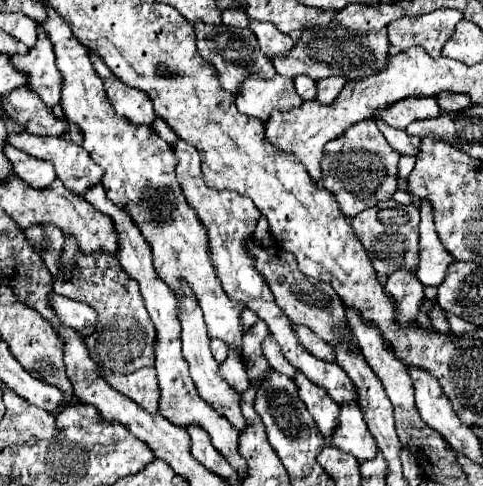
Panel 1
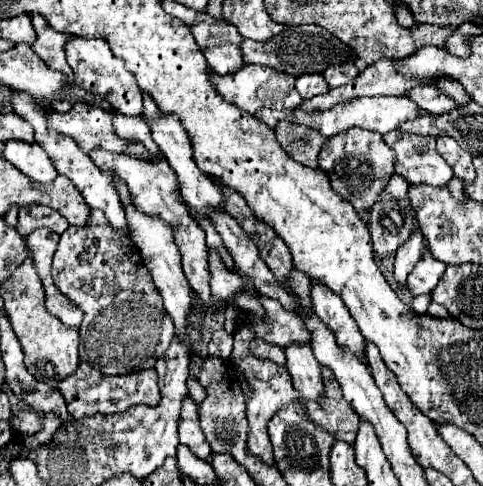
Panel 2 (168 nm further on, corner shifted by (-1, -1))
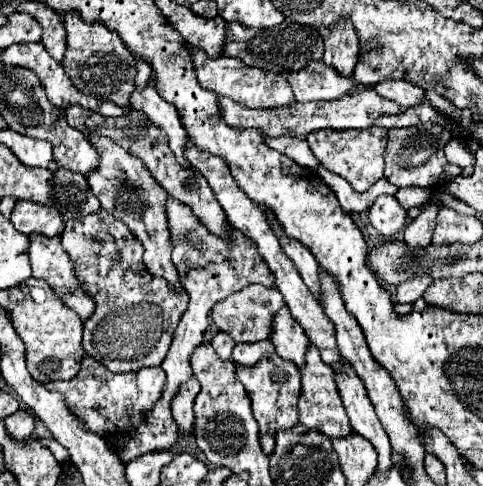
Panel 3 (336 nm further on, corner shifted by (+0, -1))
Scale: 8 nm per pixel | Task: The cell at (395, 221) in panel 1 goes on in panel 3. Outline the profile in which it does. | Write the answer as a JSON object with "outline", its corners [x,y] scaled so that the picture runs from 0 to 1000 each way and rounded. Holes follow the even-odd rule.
{"outline":[[[785,403],[764,428],[764,457],[793,481],[793,490],[814,490],[839,465],[839,453],[843,436],[814,403]]]}

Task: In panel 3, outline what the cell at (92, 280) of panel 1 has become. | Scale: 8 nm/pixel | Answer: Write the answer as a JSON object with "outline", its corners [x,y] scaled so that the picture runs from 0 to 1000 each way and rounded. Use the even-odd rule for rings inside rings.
{"outline":[[[205,428],[201,436],[180,440],[180,444],[155,444],[139,453],[135,477],[126,481],[126,502],[151,539],[151,560],[172,601],[197,617],[197,638],[172,667],[176,671],[172,675],[176,724],[193,733],[201,745],[209,745],[222,761],[251,765],[251,770],[284,765],[300,753],[329,753],[350,720],[350,708],[375,658],[375,646],[387,634],[387,621],[391,621],[387,605],[358,609],[342,576],[325,576],[308,568],[292,535],[292,523],[296,523],[292,502],[280,494],[267,469],[259,469],[259,461],[234,449],[217,428]]]}

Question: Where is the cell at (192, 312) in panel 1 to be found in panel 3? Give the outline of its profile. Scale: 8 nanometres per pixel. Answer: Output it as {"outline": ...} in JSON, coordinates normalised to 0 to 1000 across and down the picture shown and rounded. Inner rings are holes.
{"outline":[[[188,280],[184,288],[209,321],[201,350],[193,350],[180,366],[193,399],[205,407],[209,424],[222,436],[230,436],[242,453],[251,453],[275,477],[275,486],[284,486],[284,494],[296,502],[300,510],[296,539],[308,564],[321,572],[342,572],[350,580],[350,593],[362,605],[375,605],[379,593],[371,584],[371,560],[354,535],[358,502],[354,502],[354,477],[346,465],[346,436],[342,436],[342,416],[350,399],[329,387],[329,379],[317,370],[313,354],[292,337],[292,329],[271,321],[246,296],[213,280]]]}

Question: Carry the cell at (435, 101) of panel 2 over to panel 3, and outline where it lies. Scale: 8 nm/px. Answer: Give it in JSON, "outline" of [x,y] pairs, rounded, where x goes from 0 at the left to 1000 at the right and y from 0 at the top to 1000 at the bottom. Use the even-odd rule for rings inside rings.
{"outline":[[[797,165],[797,169],[785,169],[776,185],[789,198],[822,210],[830,222],[855,222],[855,218],[884,210],[880,181],[847,173],[839,165]]]}

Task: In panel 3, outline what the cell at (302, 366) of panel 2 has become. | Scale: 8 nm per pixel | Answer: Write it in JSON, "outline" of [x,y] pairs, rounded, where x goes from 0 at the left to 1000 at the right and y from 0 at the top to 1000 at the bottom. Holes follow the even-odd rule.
{"outline":[[[586,634],[565,663],[569,679],[565,679],[565,708],[569,720],[582,737],[590,741],[607,741],[611,753],[619,761],[631,757],[631,733],[640,720],[640,695],[631,691],[631,683],[619,675],[619,667],[607,658],[607,650],[598,646],[598,634]]]}

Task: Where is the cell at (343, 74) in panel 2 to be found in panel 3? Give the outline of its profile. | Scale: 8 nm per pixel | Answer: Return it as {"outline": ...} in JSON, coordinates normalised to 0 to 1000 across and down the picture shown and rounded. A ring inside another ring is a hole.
{"outline":[[[723,41],[689,49],[689,58],[669,74],[669,86],[673,86],[669,128],[694,140],[706,156],[727,160],[735,132],[743,123],[743,91],[731,66],[731,49],[723,49]]]}

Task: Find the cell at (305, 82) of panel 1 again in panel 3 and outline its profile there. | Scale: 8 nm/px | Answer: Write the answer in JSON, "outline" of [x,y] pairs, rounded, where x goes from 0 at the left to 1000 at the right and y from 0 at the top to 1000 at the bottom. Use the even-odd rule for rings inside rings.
{"outline":[[[636,132],[627,144],[607,148],[598,156],[598,173],[611,189],[615,210],[640,210],[640,206],[694,206],[731,181],[735,165],[714,165],[710,156],[698,156],[689,140],[673,140],[673,132]]]}

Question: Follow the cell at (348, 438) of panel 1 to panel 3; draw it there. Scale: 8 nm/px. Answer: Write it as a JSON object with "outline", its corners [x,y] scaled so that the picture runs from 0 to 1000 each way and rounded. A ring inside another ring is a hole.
{"outline":[[[640,708],[640,724],[636,724],[636,749],[631,749],[631,765],[623,765],[627,774],[627,798],[623,798],[623,815],[619,815],[619,868],[636,881],[660,885],[665,893],[681,897],[681,901],[710,901],[723,897],[727,872],[723,860],[714,856],[714,840],[706,831],[706,815],[698,807],[698,790],[694,790],[694,765],[681,757],[681,749],[673,749],[656,724],[656,716],[648,708]]]}

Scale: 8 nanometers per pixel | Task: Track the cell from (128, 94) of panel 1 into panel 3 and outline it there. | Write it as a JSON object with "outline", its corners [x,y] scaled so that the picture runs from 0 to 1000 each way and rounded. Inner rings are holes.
{"outline":[[[159,25],[135,29],[135,62],[139,62],[139,107],[126,128],[151,173],[172,189],[201,206],[238,210],[251,222],[267,218],[267,202],[280,185],[275,156],[284,148],[284,128],[259,99],[251,99],[251,82],[242,82],[238,66],[226,66],[209,45],[180,49],[159,33]]]}

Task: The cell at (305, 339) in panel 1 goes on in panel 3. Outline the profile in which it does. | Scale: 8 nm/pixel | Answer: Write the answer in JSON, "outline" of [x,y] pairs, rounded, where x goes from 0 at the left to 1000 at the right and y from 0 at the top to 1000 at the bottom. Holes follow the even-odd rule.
{"outline":[[[516,584],[495,601],[482,601],[478,609],[470,609],[466,617],[458,617],[441,642],[437,654],[445,663],[445,671],[470,687],[478,687],[478,695],[487,704],[536,704],[536,700],[557,700],[565,687],[565,650],[594,630],[582,601],[573,601],[573,593],[553,593],[540,584]]]}

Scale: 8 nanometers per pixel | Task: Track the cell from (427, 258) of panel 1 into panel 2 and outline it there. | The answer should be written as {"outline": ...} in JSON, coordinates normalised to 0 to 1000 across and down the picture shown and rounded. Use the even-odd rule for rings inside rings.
{"outline":[[[882,514],[878,527],[874,527],[874,535],[870,535],[870,539],[861,543],[861,551],[845,564],[845,576],[841,576],[845,601],[849,601],[853,609],[890,605],[890,601],[903,593],[903,584],[907,584],[911,568],[919,564],[919,556],[923,556],[923,543],[911,539],[911,535],[903,535],[903,531],[894,531],[890,519]]]}

